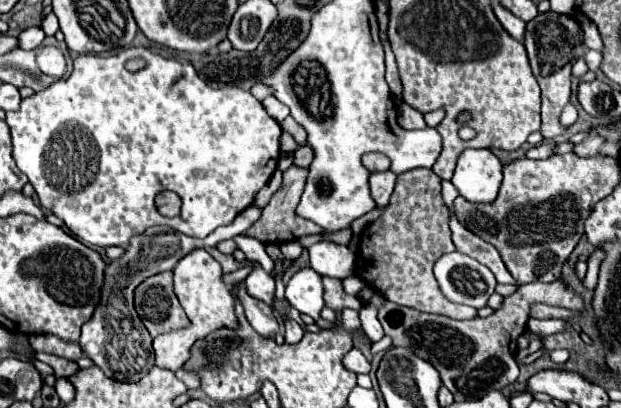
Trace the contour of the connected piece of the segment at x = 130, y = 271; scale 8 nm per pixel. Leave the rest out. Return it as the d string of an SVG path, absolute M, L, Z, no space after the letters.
M247 207L243 213L239 213L239 217L235 217L233 223L229 223L227 227L215 229L205 239L187 237L187 235L177 233L167 227L151 227L145 233L133 237L131 243L127 245L125 253L119 259L109 261L105 267L105 283L101 287L101 301L99 301L93 317L81 329L79 345L81 345L83 353L97 367L101 367L107 377L111 377L115 381L133 383L133 381L143 379L149 373L149 369L155 365L155 355L153 355L153 347L151 347L151 335L145 329L145 325L141 323L139 315L135 311L135 305L133 305L133 291L137 289L137 285L151 275L171 271L177 265L177 261L181 261L193 249L217 247L221 241L241 235L259 219L259 215L261 215L259 207Z

